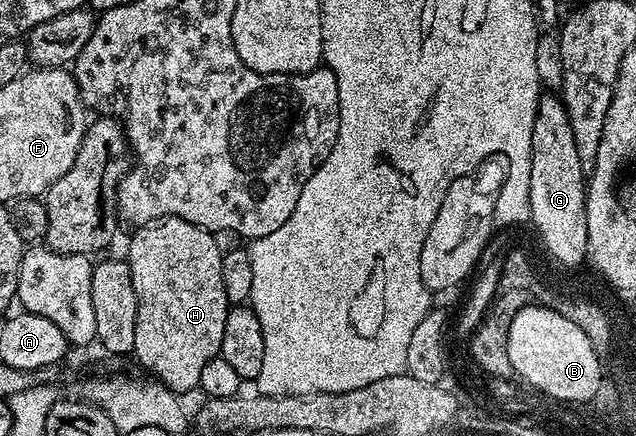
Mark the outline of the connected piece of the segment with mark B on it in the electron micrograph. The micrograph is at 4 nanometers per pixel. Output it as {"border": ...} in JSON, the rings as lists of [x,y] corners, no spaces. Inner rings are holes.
{"border":[[[541,302],[539,304],[529,304],[518,308],[510,322],[509,333],[506,335],[509,344],[509,352],[513,352],[513,364],[517,364],[517,368],[521,368],[521,372],[525,376],[529,376],[529,380],[533,380],[533,384],[538,384],[540,388],[545,388],[545,392],[553,392],[553,396],[589,396],[589,392],[593,392],[593,388],[597,388],[597,362],[601,358],[596,349],[593,348],[591,341],[588,340],[587,334],[579,328],[577,321],[571,318],[565,318],[556,307],[544,308]]]}

